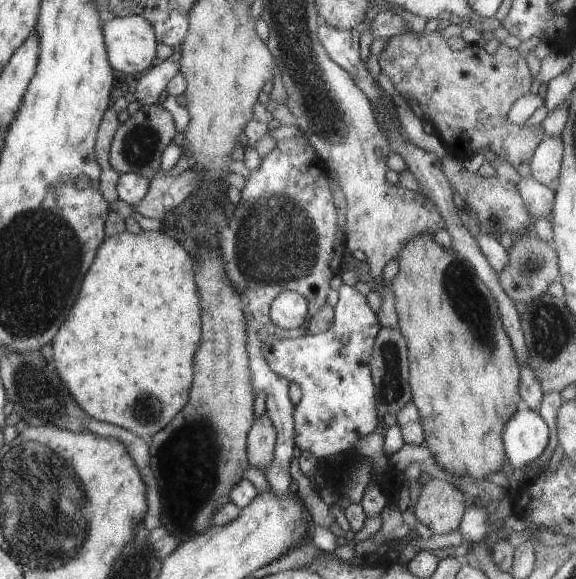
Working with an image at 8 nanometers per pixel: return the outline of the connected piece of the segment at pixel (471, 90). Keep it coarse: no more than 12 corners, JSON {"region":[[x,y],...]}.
{"region":[[433,23],[378,54],[448,152],[530,164],[542,124],[512,124],[531,92],[516,48],[454,51]]}

